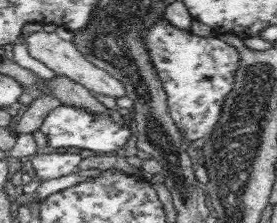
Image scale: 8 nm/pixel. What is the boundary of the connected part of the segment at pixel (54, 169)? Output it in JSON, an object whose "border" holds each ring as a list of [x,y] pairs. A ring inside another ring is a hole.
{"border":[[[45,153],[45,155],[35,155],[31,163],[37,174],[37,178],[45,180],[55,179],[67,175],[72,175],[78,171],[78,166],[83,160],[82,153]]]}

